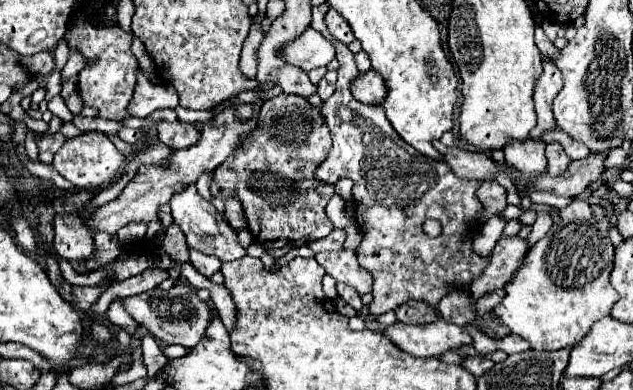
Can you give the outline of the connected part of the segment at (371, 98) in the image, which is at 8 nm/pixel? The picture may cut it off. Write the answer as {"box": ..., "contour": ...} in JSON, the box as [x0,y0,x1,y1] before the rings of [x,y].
{"box":[351,71,385,105],"contour":[[[363,71],[351,81],[351,95],[365,105],[381,105],[381,99],[385,99],[385,83],[377,71]]]}

